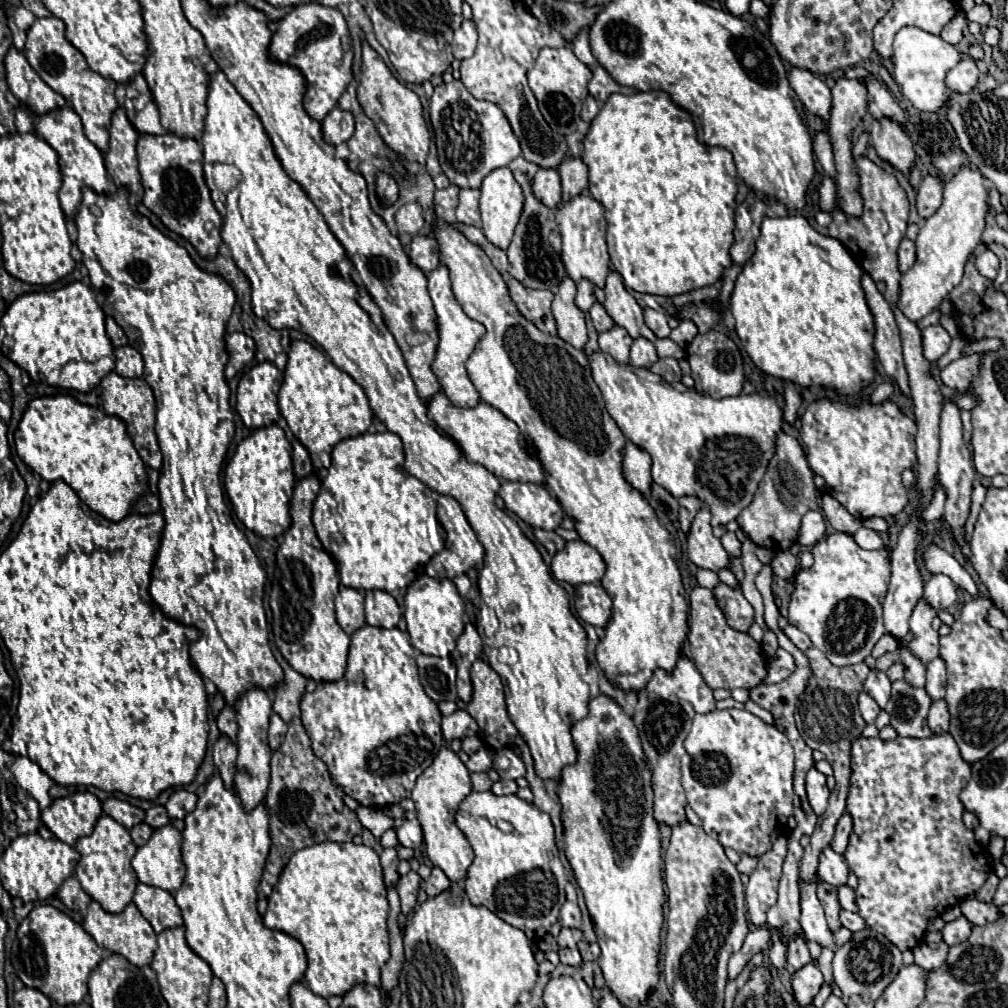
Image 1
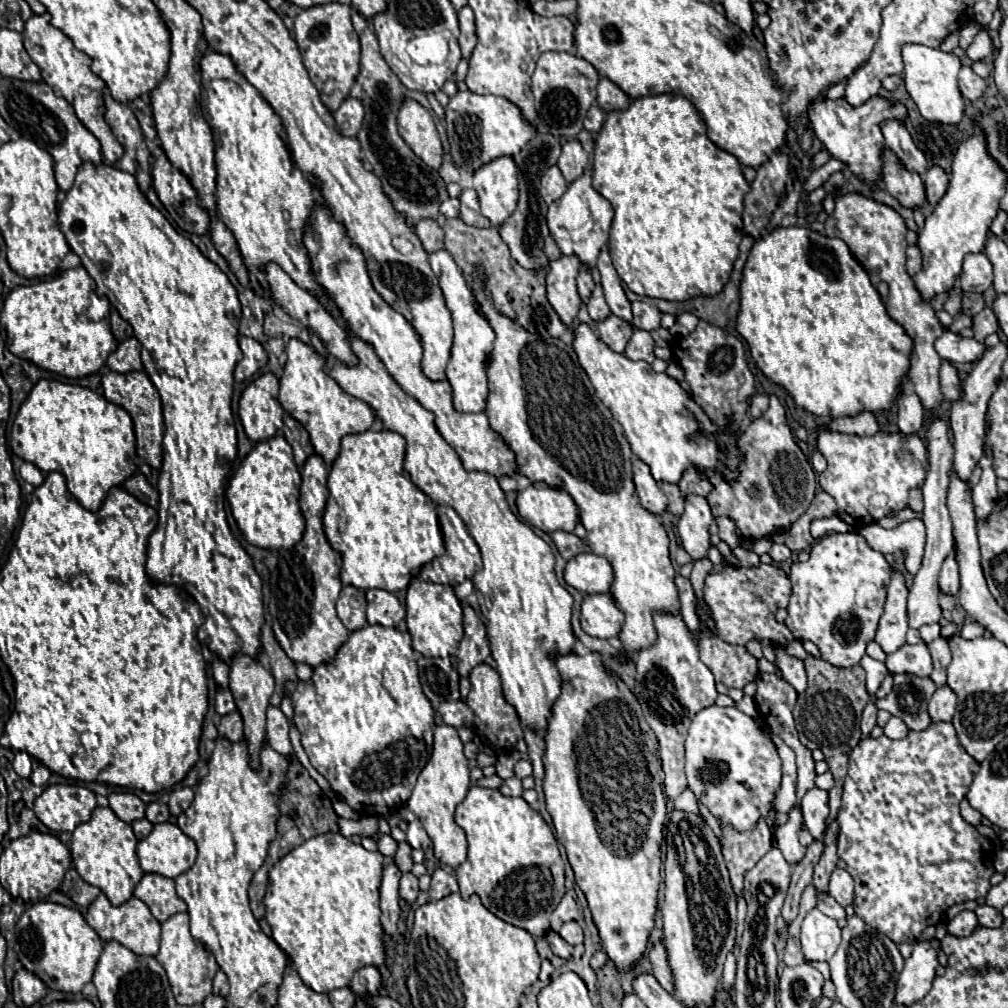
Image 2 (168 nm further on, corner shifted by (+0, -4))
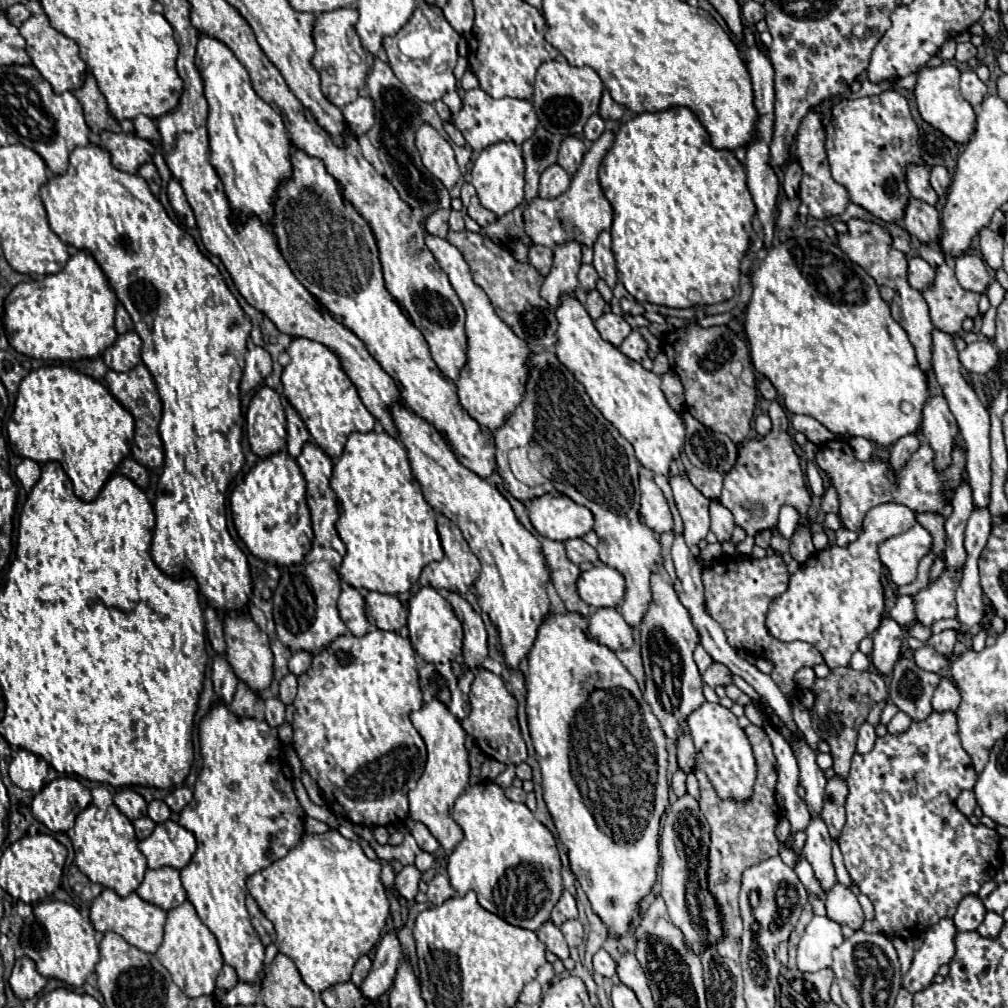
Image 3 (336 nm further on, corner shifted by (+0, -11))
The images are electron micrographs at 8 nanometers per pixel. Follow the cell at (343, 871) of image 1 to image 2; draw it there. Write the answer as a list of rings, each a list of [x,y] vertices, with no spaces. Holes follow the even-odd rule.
[[[322,834],[306,840],[284,858],[280,858],[268,874],[268,890],[264,896],[266,920],[272,928],[272,938],[290,956],[292,966],[314,992],[328,994],[336,988],[346,988],[352,974],[364,966],[382,966],[386,962],[384,930],[380,924],[380,876],[384,856],[370,852],[342,834]]]

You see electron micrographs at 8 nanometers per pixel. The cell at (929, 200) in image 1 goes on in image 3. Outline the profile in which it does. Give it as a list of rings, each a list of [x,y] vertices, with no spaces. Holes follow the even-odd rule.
[[[942,165],[932,167],[932,169],[930,169],[930,183],[932,183],[932,187],[936,189],[936,193],[940,195],[940,205],[938,205],[938,209],[940,209],[940,207],[942,207],[942,201],[944,201],[944,197],[946,197],[946,191],[948,191],[948,187],[950,187],[950,173],[948,173],[948,169],[942,167]]]

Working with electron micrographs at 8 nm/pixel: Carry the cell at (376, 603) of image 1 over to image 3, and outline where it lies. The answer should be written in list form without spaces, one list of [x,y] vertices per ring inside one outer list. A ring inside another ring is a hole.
[[[368,591],[366,605],[368,605],[368,615],[378,629],[400,631],[406,625],[408,611],[402,607],[396,595]]]

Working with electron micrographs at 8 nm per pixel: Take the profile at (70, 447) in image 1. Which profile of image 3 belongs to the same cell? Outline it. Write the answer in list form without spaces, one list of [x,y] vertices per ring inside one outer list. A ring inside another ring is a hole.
[[[46,365],[32,373],[28,373],[18,389],[18,399],[14,405],[14,413],[8,421],[8,439],[10,447],[16,455],[28,457],[38,463],[58,461],[62,463],[64,471],[68,473],[74,493],[84,499],[92,501],[98,497],[100,489],[108,481],[112,473],[116,473],[120,461],[130,455],[132,435],[134,435],[134,419],[130,411],[126,411],[118,399],[108,391],[106,385],[92,379],[90,375],[80,373],[70,365]]]

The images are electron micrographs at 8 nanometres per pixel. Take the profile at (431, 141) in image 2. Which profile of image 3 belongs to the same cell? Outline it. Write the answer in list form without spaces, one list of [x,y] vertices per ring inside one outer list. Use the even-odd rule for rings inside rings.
[[[422,125],[416,133],[416,147],[420,151],[424,167],[450,191],[460,179],[460,169],[452,145],[440,137],[434,127]]]

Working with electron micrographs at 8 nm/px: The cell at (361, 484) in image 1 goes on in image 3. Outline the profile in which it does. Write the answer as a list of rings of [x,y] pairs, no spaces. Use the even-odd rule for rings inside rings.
[[[386,431],[352,433],[334,465],[330,487],[338,495],[342,511],[336,529],[346,545],[340,577],[348,585],[390,595],[404,593],[428,563],[444,557],[436,513],[424,499],[404,445]]]

